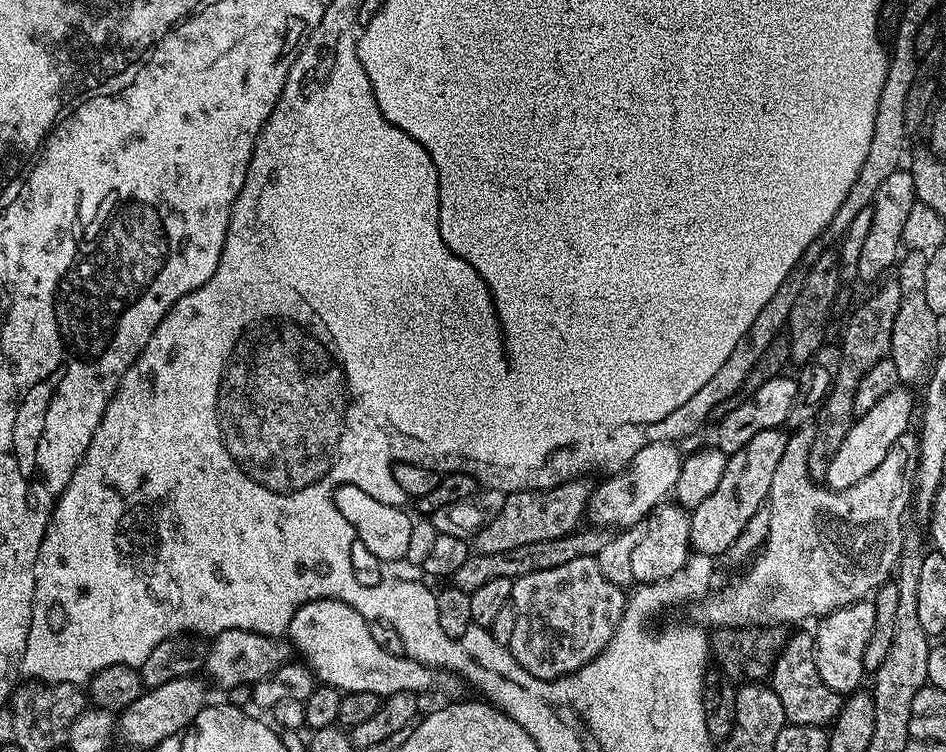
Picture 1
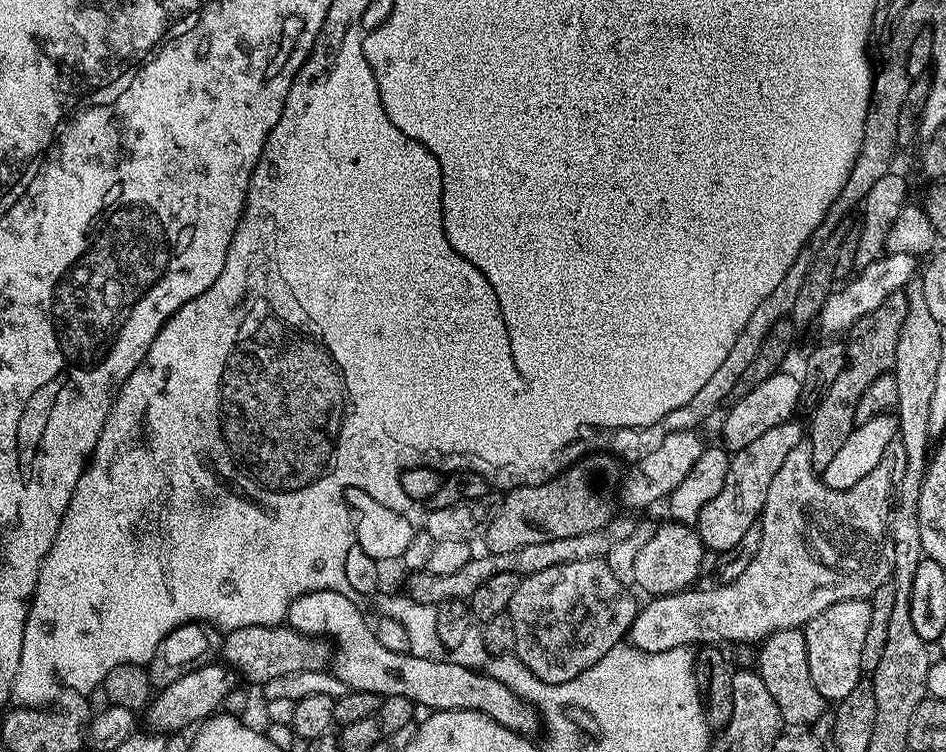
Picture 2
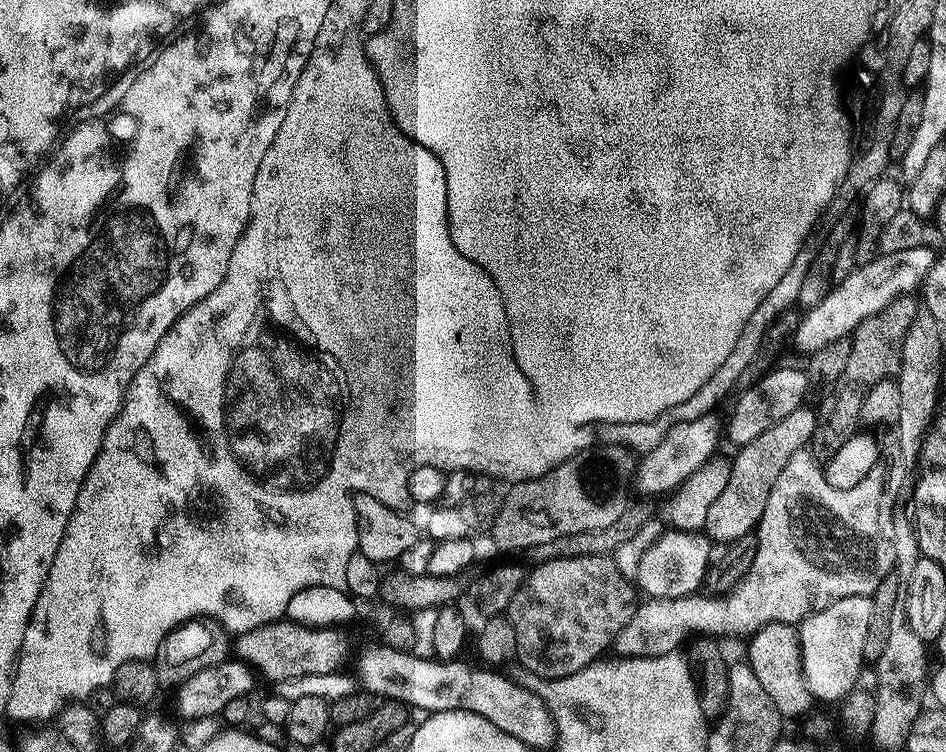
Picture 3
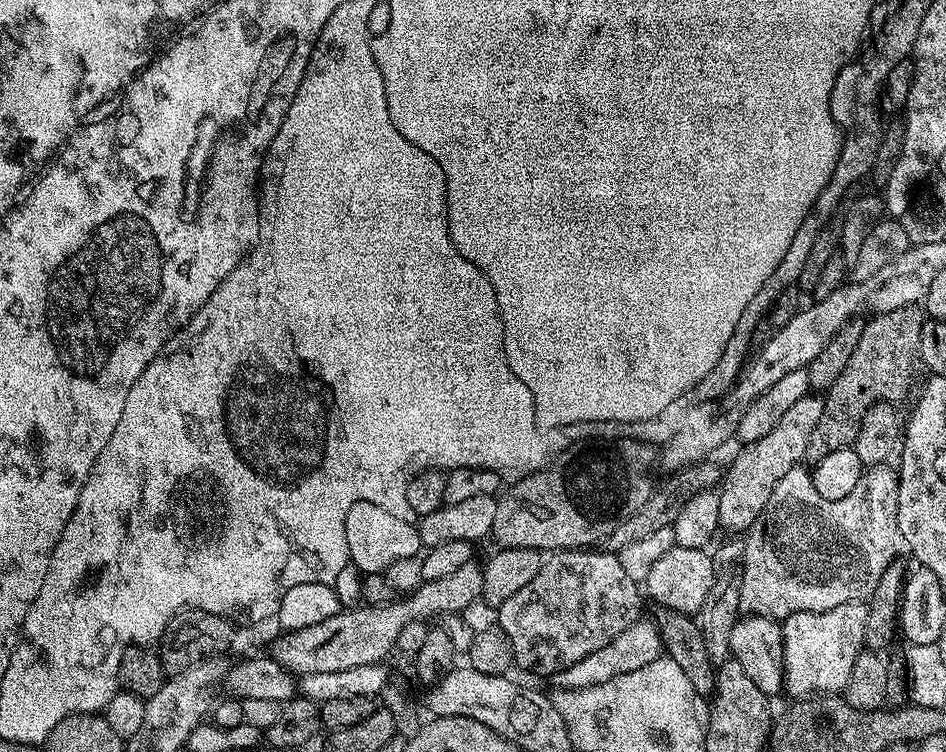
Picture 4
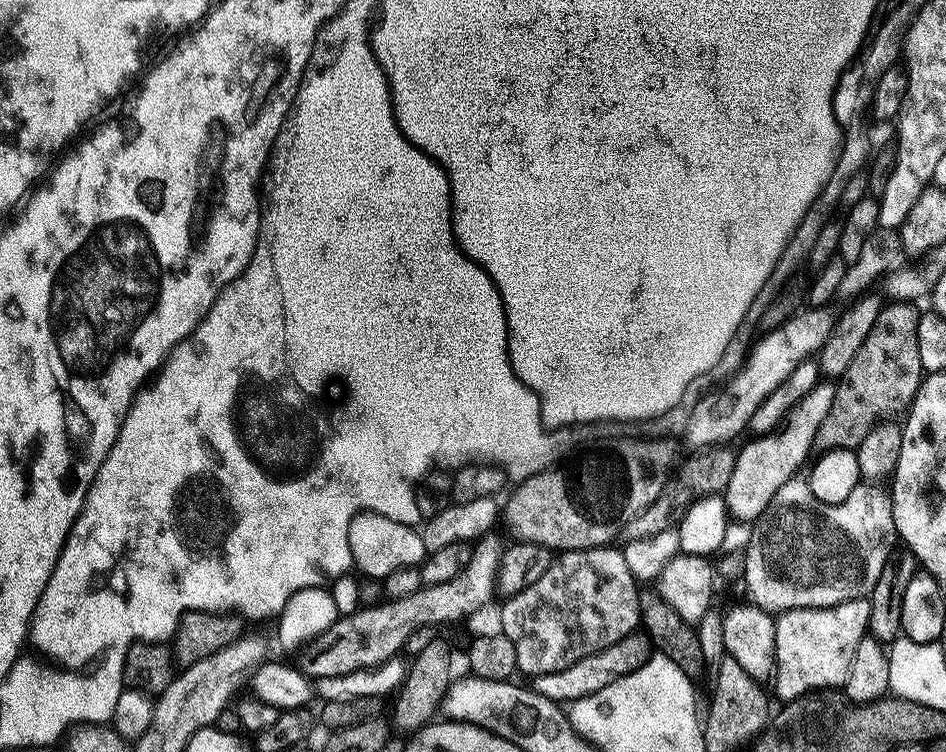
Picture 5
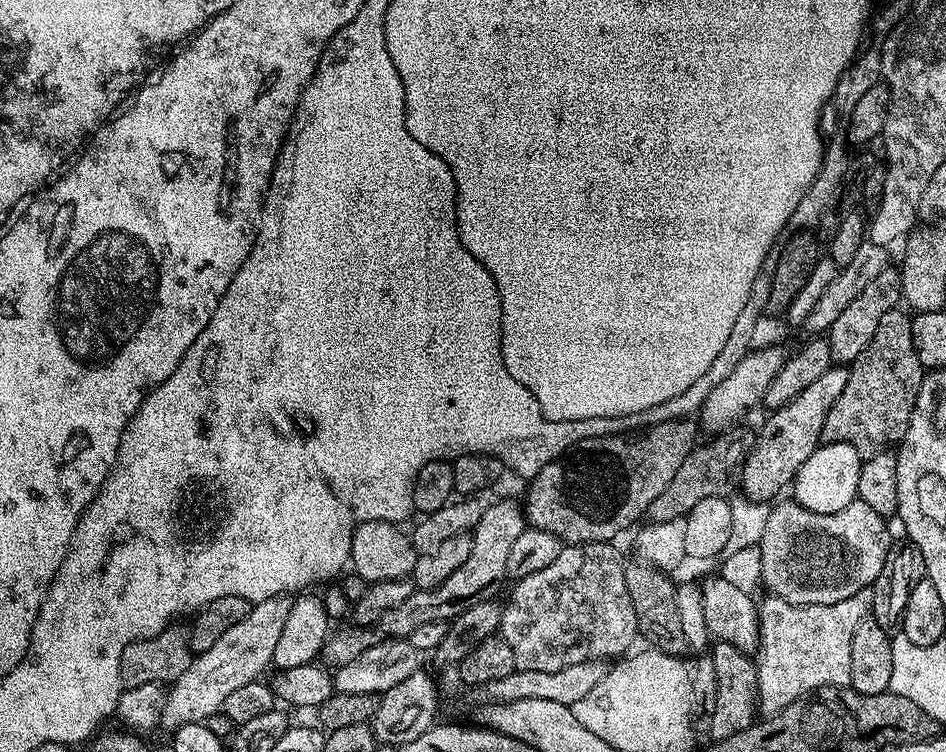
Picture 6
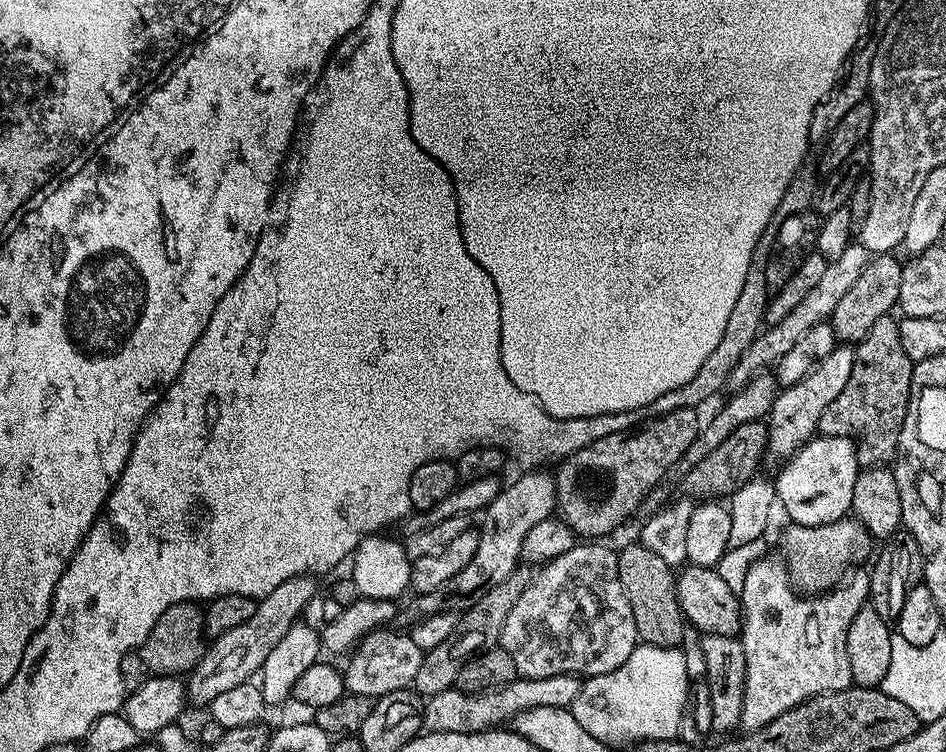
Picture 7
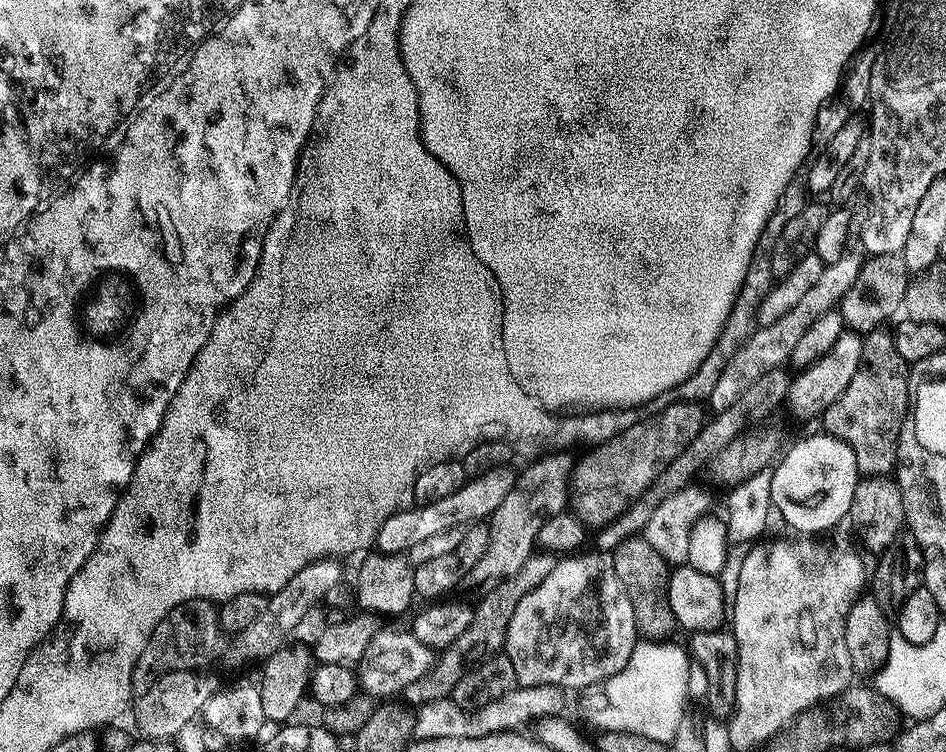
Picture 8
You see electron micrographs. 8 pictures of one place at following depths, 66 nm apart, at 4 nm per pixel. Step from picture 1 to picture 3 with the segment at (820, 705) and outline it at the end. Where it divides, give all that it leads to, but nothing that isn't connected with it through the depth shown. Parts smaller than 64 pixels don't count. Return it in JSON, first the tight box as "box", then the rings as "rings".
{"box":[746,623,814,717],"rings":[[[793,623],[762,626],[751,635],[747,644],[746,663],[754,670],[758,682],[762,682],[762,690],[770,694],[770,702],[774,702],[781,717],[804,715],[807,717],[813,711],[811,708],[812,704],[814,705],[814,697],[812,691],[806,686],[806,678],[802,670],[800,634],[797,625]]]}

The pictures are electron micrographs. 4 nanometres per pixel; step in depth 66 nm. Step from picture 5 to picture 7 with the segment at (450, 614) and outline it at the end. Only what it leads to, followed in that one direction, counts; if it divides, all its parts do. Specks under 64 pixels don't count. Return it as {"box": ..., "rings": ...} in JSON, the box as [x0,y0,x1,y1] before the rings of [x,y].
{"box":[402,470,557,622],"rings":[[[528,470],[525,472],[528,473],[518,477],[509,488],[508,485],[501,487],[500,493],[494,498],[494,502],[484,509],[482,513],[484,525],[479,525],[478,528],[480,533],[478,554],[474,554],[474,558],[470,558],[466,570],[458,570],[458,574],[454,574],[454,578],[450,578],[450,582],[446,582],[446,586],[438,586],[438,590],[430,590],[430,594],[417,595],[416,601],[405,612],[403,609],[402,616],[404,614],[408,622],[415,622],[421,616],[429,616],[439,612],[467,610],[478,602],[478,598],[482,598],[482,594],[486,594],[486,590],[494,590],[494,586],[498,586],[498,582],[506,582],[506,578],[510,578],[510,574],[516,571],[521,563],[522,542],[525,541],[526,536],[530,534],[530,530],[536,523],[549,519],[557,509],[555,475],[548,470]]]}

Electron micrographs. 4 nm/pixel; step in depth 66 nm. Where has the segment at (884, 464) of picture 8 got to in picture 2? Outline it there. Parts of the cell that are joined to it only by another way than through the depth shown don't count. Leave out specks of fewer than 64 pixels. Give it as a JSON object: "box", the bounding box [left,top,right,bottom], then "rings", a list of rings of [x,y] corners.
{"box":[806,291,907,474],"rings":[[[898,291],[883,299],[870,314],[862,314],[846,333],[846,359],[842,374],[834,378],[823,395],[811,409],[812,429],[807,429],[806,439],[812,444],[813,470],[817,474],[827,473],[830,461],[846,446],[856,424],[856,407],[870,382],[883,372],[892,372],[895,366],[895,346],[902,320],[907,312],[907,296]]]}

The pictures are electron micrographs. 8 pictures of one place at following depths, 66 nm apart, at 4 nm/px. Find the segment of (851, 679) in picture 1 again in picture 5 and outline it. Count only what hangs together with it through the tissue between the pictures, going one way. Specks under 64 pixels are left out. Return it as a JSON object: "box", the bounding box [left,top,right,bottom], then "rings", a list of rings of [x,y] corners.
{"box":[774,598,870,702],"rings":[[[867,598],[844,601],[840,605],[829,608],[790,609],[779,613],[776,622],[776,669],[774,685],[776,696],[780,702],[796,700],[799,696],[817,690],[836,690],[848,681],[850,662],[854,662],[854,650],[858,650],[858,642],[868,632],[870,622],[870,602]]]}

